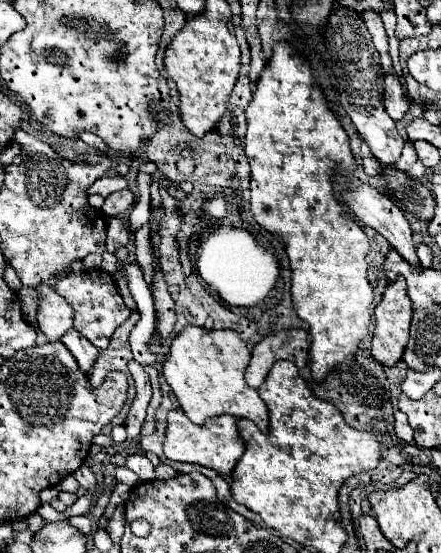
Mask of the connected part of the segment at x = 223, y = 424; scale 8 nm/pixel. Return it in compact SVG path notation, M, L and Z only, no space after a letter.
M177 409L169 411L167 415L167 433L165 433L165 457L173 461L187 461L187 463L199 463L205 467L215 469L221 475L231 475L233 467L241 459L245 447L237 433L237 419L231 415L217 415L215 419L209 419L205 427L197 427L187 419L187 415Z

